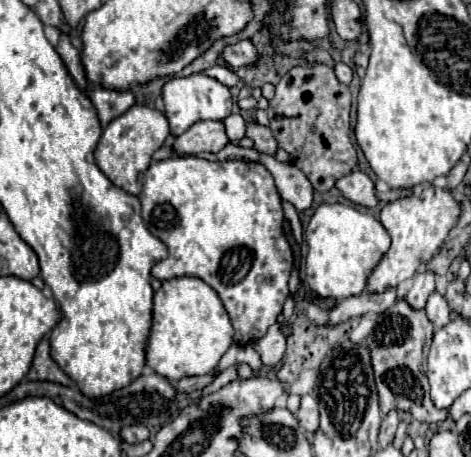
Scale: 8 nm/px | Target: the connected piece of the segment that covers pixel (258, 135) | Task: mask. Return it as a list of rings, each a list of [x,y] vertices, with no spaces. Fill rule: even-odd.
[[[247,126],[247,136],[255,142],[255,150],[259,150],[263,154],[269,154],[269,156],[275,156],[277,142],[275,142],[269,128],[265,128],[265,126]]]

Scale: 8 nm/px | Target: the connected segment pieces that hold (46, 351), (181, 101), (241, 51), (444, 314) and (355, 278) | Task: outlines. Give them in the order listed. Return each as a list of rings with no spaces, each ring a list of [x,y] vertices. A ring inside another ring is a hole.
[[[45,336],[35,352],[31,372],[27,374],[29,380],[47,380],[47,382],[57,382],[63,386],[73,386],[73,380],[55,364],[51,358],[51,346],[49,346],[49,336]]]
[[[191,74],[183,78],[171,78],[163,84],[163,102],[165,102],[165,116],[171,126],[171,134],[183,134],[191,124],[199,120],[225,120],[231,114],[231,92],[225,84],[217,82],[215,78],[203,74]]]
[[[239,40],[235,44],[229,44],[223,48],[223,60],[233,68],[241,68],[241,66],[247,66],[247,64],[253,64],[255,58],[257,58],[257,52],[255,52],[255,46],[251,44],[251,40]]]
[[[435,292],[435,294],[429,296],[425,312],[427,312],[427,318],[431,320],[431,324],[435,324],[435,328],[443,328],[451,320],[449,318],[451,316],[449,304],[447,304],[445,296],[441,296],[439,292]]]
[[[321,204],[305,230],[305,240],[309,244],[305,260],[307,284],[319,296],[335,300],[363,294],[367,276],[371,276],[375,264],[379,264],[391,246],[391,236],[387,236],[387,230],[373,214],[347,204]]]

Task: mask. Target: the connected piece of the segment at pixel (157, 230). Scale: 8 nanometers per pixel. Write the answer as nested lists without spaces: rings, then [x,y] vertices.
[[[197,156],[167,158],[153,162],[143,176],[143,222],[147,230],[167,244],[169,256],[157,262],[151,274],[157,280],[179,276],[195,276],[205,280],[221,298],[231,316],[237,344],[253,344],[263,338],[283,312],[289,296],[289,276],[293,272],[293,252],[283,234],[281,196],[273,184],[273,176],[259,162],[225,160],[209,162]]]

